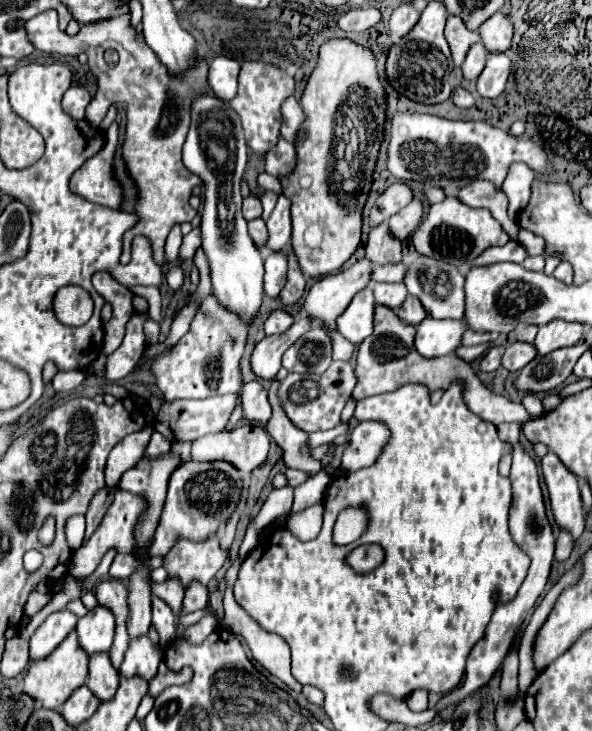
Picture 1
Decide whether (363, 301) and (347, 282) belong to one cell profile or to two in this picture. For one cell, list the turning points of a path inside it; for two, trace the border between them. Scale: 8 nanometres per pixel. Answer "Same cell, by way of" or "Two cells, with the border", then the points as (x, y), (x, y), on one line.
Two cells, with the border (337, 331), (337, 319), (346, 311), (350, 302), (352, 302), (352, 298), (371, 283)

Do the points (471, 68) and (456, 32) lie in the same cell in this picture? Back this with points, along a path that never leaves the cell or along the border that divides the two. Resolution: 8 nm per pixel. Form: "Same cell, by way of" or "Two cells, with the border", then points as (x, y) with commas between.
Two cells, with the border (459, 69), (462, 67), (462, 64), (464, 63), (464, 60), (466, 59), (466, 56), (468, 55), (470, 48), (474, 44), (481, 42)

